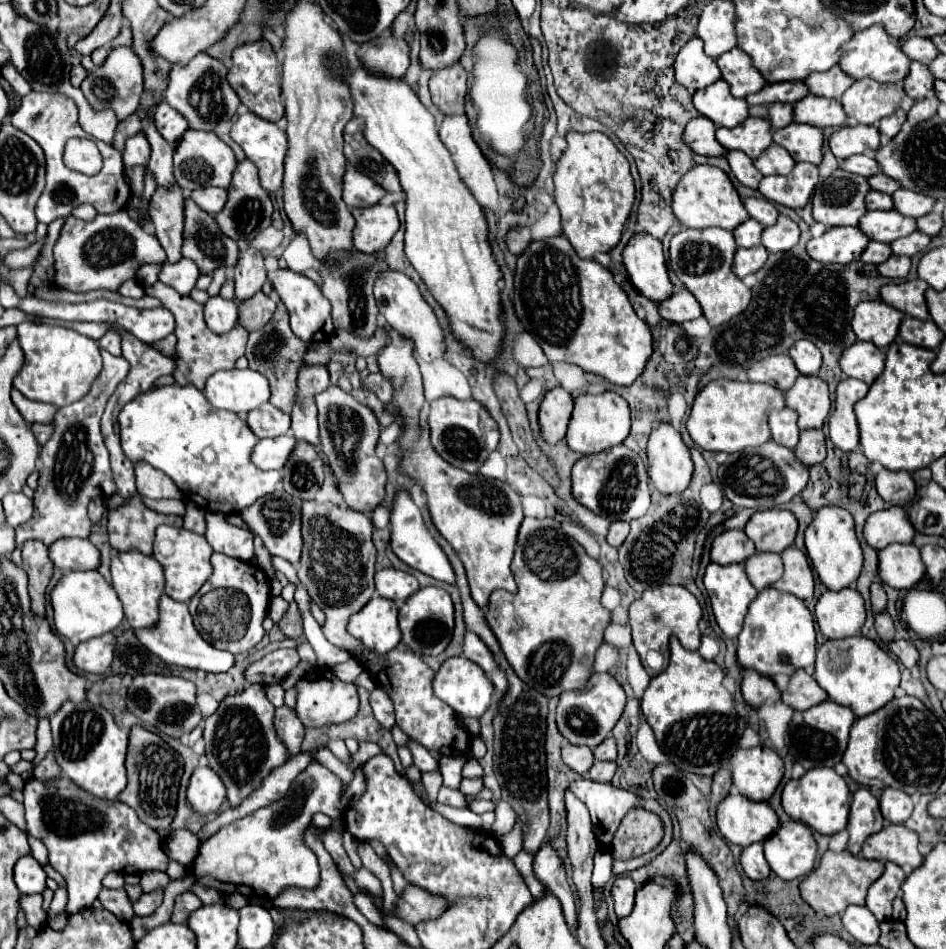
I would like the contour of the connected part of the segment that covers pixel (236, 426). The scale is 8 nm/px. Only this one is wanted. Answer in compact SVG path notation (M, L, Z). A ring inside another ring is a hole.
M159 386L139 394L121 410L119 428L123 452L133 464L147 462L165 472L185 494L185 498L203 510L237 514L263 494L275 492L281 480L279 472L263 472L251 464L251 450L257 444L257 438L251 434L251 430L247 430L245 420L233 412L209 406L203 392L199 392L195 386Z

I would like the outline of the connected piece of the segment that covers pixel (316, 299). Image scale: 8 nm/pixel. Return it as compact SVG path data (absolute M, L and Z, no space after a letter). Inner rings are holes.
M277 268L273 272L267 274L267 278L273 284L273 290L279 294L281 302L285 304L289 316L291 316L291 330L297 338L301 338L307 344L313 342L321 342L321 340L329 340L331 332L333 332L333 324L331 324L331 304L327 302L327 298L321 294L321 290L317 288L317 284L313 280L309 280L303 274L291 272L289 268Z

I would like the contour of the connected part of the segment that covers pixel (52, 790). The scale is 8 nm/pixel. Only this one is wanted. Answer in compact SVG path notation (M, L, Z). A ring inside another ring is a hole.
M31 778L25 788L25 822L27 822L27 834L39 838L47 850L49 850L49 862L51 866L63 874L67 880L69 900L67 900L67 912L75 914L87 906L93 904L101 890L101 880L107 872L115 870L121 874L143 874L145 870L167 870L169 858L163 852L163 838L149 828L145 822L141 822L127 804L119 800L101 800L79 786L75 786L69 778L59 778L51 782L41 782Z

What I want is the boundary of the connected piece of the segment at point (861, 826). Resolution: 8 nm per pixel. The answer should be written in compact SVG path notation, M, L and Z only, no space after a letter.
M861 788L853 794L851 814L849 814L849 854L857 856L863 848L867 836L879 832L883 828L883 816L879 812L879 800L869 792L869 788Z

